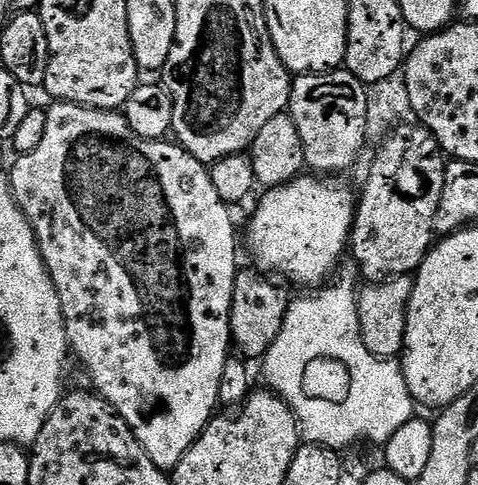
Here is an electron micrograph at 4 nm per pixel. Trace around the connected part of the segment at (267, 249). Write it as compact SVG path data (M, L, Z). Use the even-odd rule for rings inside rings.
M303 174L287 184L263 191L258 209L250 216L246 236L244 232L245 247L246 244L250 247L253 263L261 271L277 274L283 281L303 284L306 290L325 285L337 273L344 260L342 255L347 255L350 232L354 229L356 192L338 188L334 180L337 179Z

